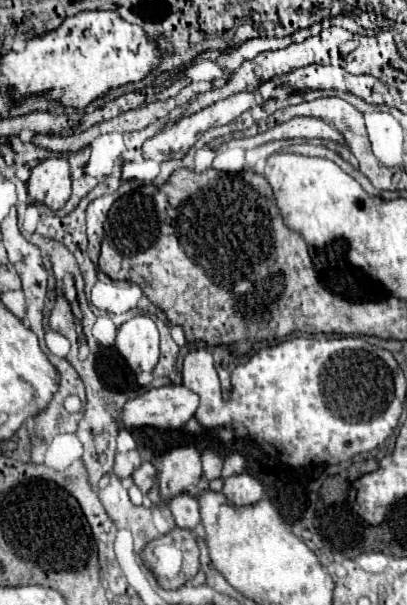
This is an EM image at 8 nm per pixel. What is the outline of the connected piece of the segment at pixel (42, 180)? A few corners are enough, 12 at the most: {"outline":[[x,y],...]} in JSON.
{"outline":[[48,158],[30,170],[28,196],[52,210],[70,198],[70,164]]}

